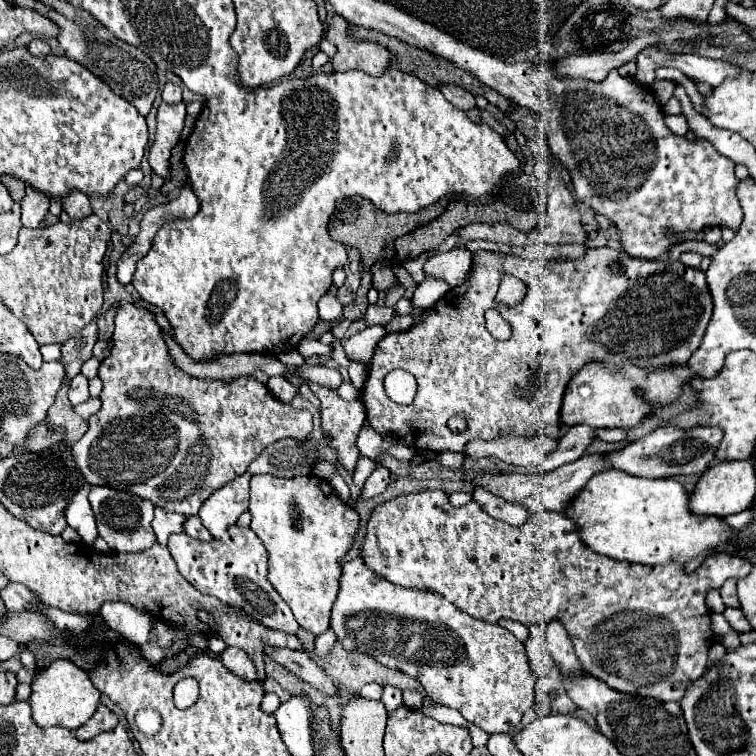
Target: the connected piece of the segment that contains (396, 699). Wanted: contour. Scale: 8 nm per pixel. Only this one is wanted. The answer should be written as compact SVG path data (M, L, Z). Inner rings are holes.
M384 685L384 695L382 695L382 703L386 705L388 713L394 713L394 709L398 709L402 705L402 691L398 691L396 687Z

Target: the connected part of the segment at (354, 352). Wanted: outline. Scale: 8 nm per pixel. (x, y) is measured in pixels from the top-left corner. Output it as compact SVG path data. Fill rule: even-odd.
M374 325L374 327L366 327L362 329L360 333L352 335L346 343L344 343L344 349L346 349L346 357L366 365L372 361L372 355L374 355L374 347L376 343L386 335L386 329L382 325Z

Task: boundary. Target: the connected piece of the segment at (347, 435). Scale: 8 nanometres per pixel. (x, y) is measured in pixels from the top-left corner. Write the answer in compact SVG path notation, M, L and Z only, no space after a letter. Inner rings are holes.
M308 381L314 395L320 399L322 431L328 447L337 456L347 471L354 472L360 452L356 447L356 437L364 425L366 409L358 399L344 401L332 389Z

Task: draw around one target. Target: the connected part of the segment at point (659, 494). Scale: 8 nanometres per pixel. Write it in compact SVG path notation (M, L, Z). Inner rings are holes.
M606 469L590 477L586 487L568 503L562 511L564 517L570 517L578 529L578 537L584 545L600 555L612 559L640 563L640 565L666 565L668 561L688 563L692 557L704 549L714 551L720 543L732 539L736 533L720 517L698 517L688 509L688 493L674 479L648 479L622 473L618 469Z

